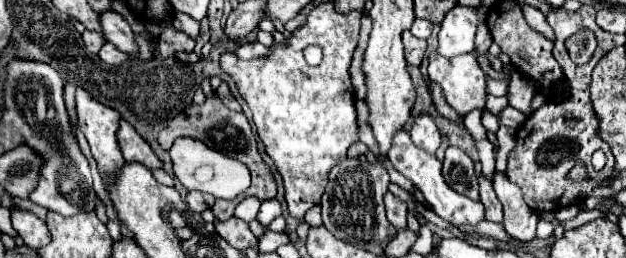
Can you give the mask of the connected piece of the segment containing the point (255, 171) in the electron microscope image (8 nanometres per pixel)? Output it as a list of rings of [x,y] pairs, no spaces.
[[[213,95],[209,99],[205,99],[203,105],[189,105],[183,113],[179,113],[175,119],[169,121],[167,127],[163,127],[163,135],[159,137],[159,143],[163,149],[169,149],[171,141],[175,141],[177,137],[193,137],[193,139],[199,139],[203,141],[207,147],[227,155],[227,157],[233,157],[233,159],[239,159],[241,163],[247,165],[247,169],[251,171],[251,187],[239,197],[239,199],[233,199],[233,201],[215,201],[213,205],[213,213],[219,221],[227,221],[233,217],[233,209],[237,207],[239,201],[243,201],[243,197],[249,197],[249,195],[255,195],[259,197],[261,201],[265,199],[273,199],[277,195],[277,181],[275,181],[275,175],[273,171],[269,169],[269,165],[261,159],[259,155],[259,145],[257,145],[257,137],[253,135],[251,131],[251,125],[247,121],[247,117],[243,113],[235,113],[231,109],[227,109],[223,105],[223,101]]]

